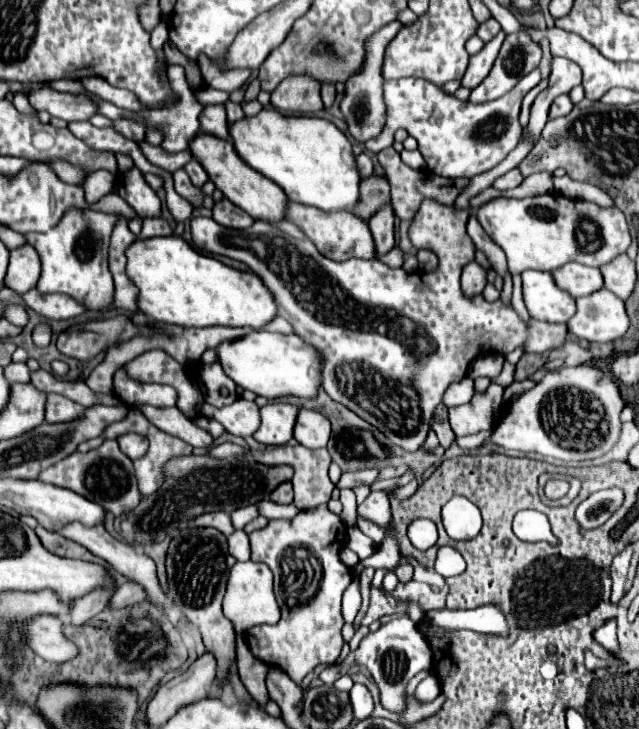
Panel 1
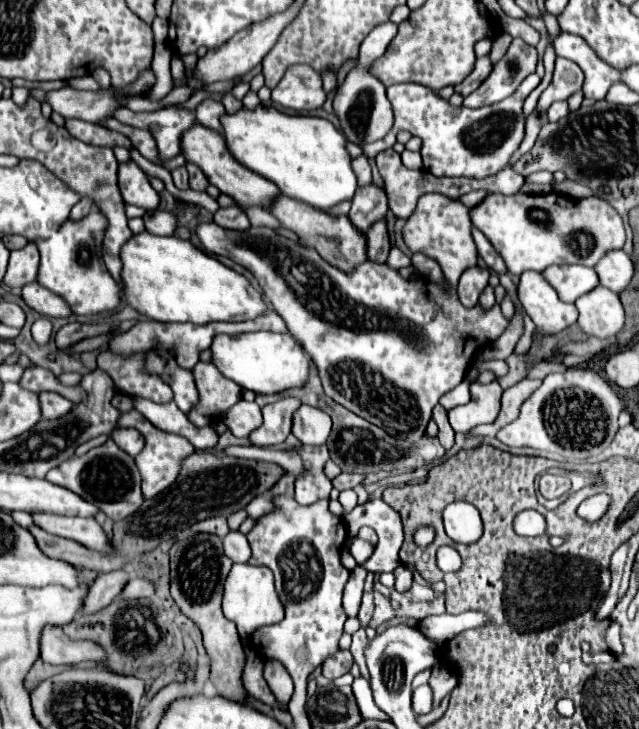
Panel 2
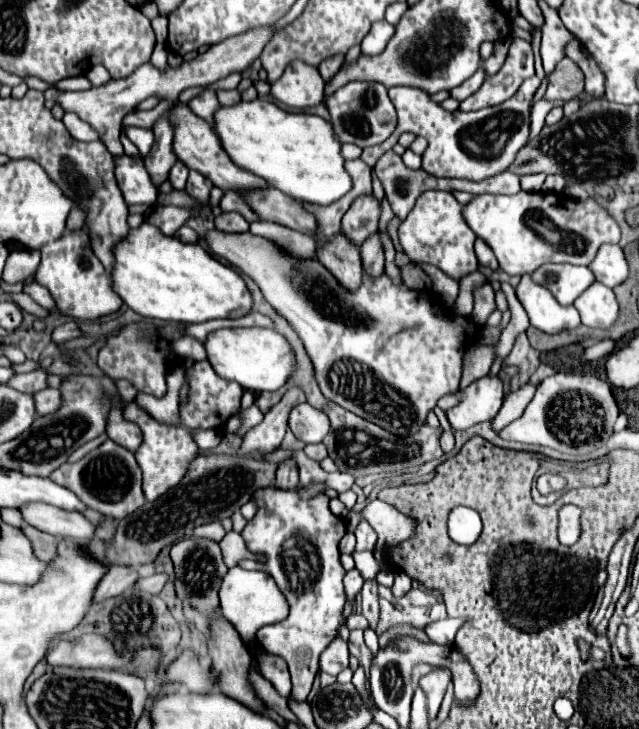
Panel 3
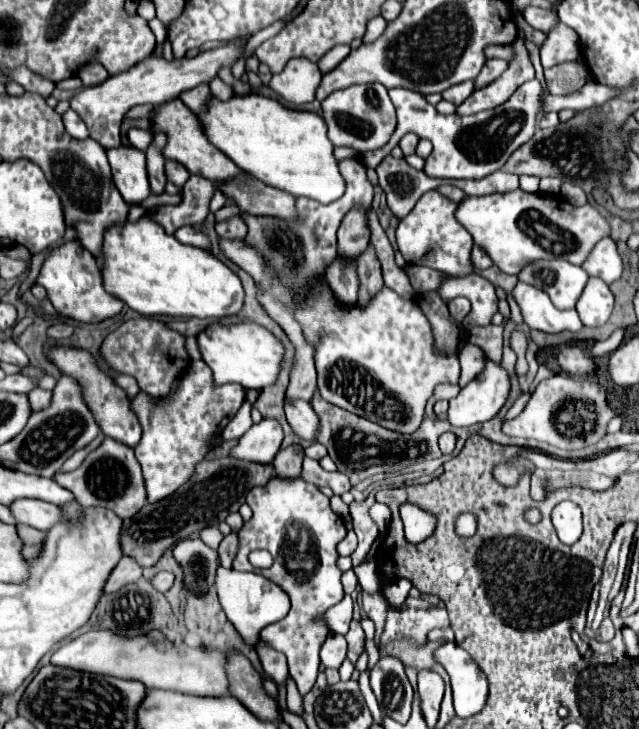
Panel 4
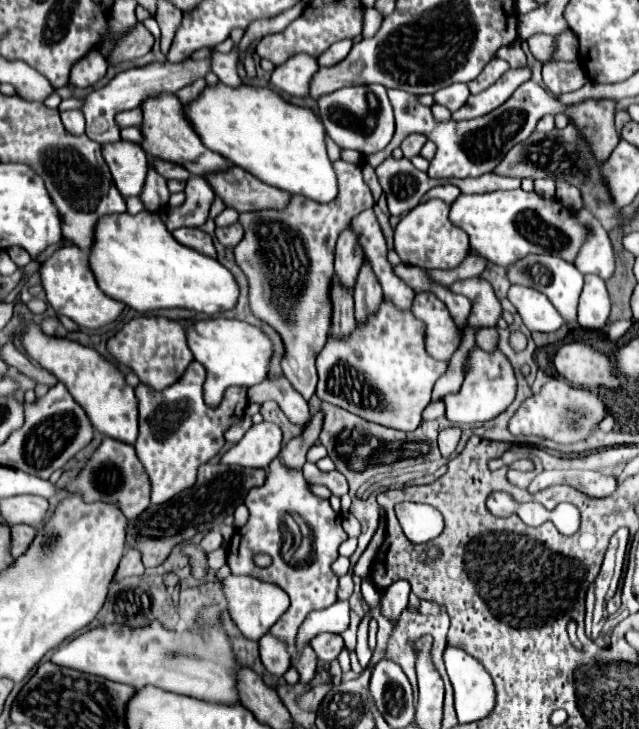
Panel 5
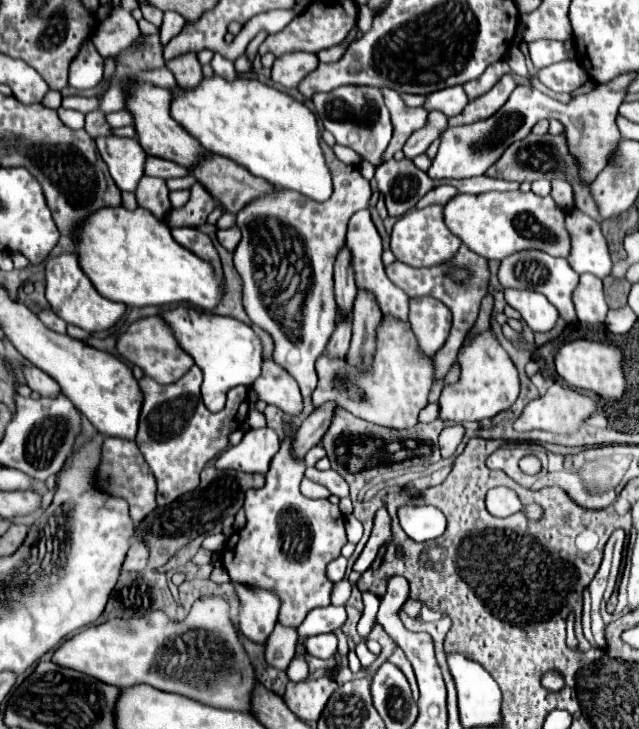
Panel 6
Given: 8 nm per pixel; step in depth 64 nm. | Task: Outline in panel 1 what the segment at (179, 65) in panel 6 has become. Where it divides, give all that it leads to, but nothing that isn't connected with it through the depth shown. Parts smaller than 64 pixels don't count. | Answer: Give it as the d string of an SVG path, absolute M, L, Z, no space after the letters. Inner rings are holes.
M224 104L204 106L204 110L200 114L200 130L206 134L214 134L218 138L228 140L228 122L226 122Z

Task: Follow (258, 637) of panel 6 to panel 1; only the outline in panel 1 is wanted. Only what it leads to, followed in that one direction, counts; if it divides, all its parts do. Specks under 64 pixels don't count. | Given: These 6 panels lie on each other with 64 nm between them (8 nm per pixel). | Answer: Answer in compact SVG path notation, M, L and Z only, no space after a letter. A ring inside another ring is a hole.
M236 562L228 576L226 596L224 596L224 616L234 624L238 634L248 632L258 624L276 624L280 620L280 608L272 590L272 572L268 566L248 562Z

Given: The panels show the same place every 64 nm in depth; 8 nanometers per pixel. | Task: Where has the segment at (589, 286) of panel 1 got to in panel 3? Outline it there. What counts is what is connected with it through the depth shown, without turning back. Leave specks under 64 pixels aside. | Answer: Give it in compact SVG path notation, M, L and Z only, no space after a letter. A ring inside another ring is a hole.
M542 264L530 272L530 278L548 288L562 306L574 304L574 300L594 282L594 276L586 266L574 264Z

